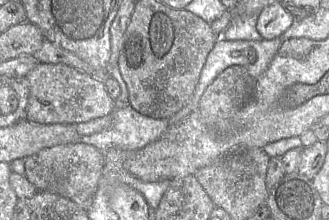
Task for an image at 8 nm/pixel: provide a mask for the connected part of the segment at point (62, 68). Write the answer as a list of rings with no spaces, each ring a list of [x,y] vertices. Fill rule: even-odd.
[[[38,63],[25,78],[29,82],[29,99],[26,109],[26,119],[38,124],[79,124],[110,114],[114,108],[114,100],[105,90],[104,82],[90,75],[69,67],[65,64]]]

